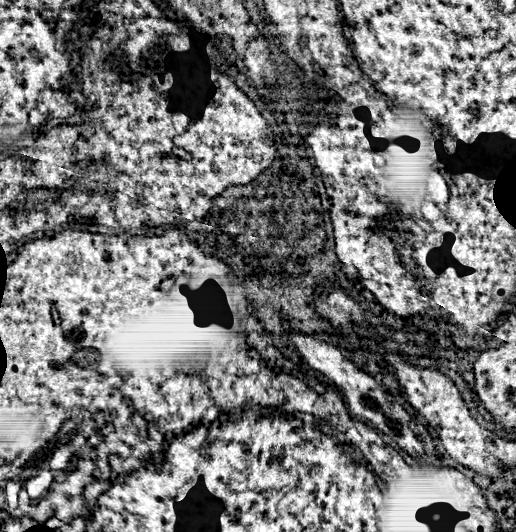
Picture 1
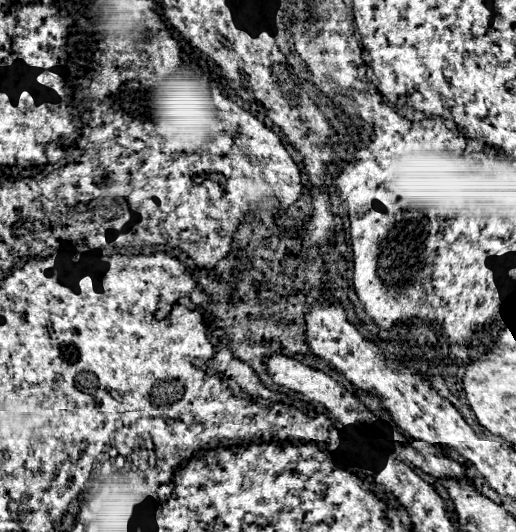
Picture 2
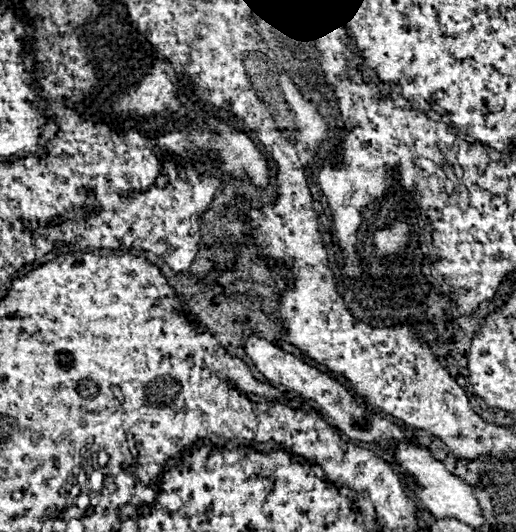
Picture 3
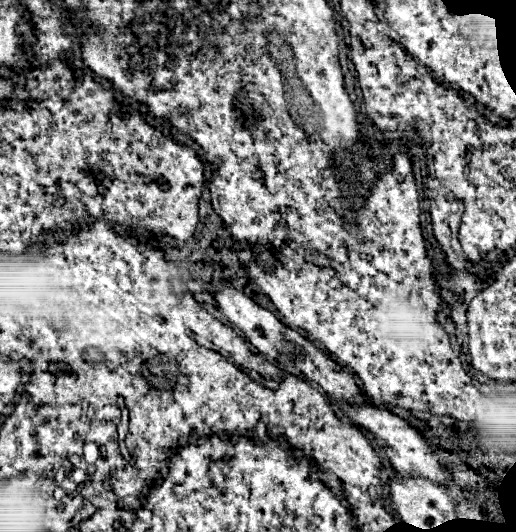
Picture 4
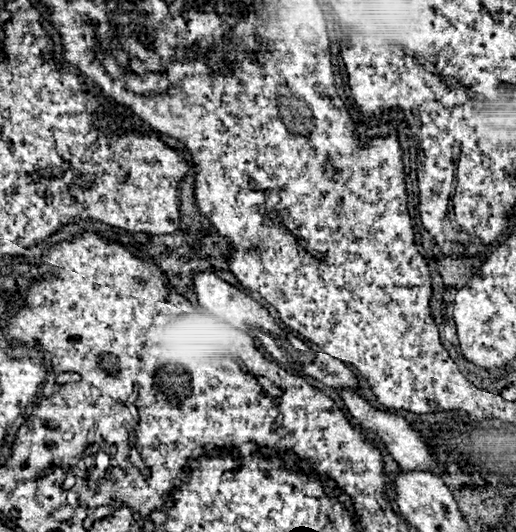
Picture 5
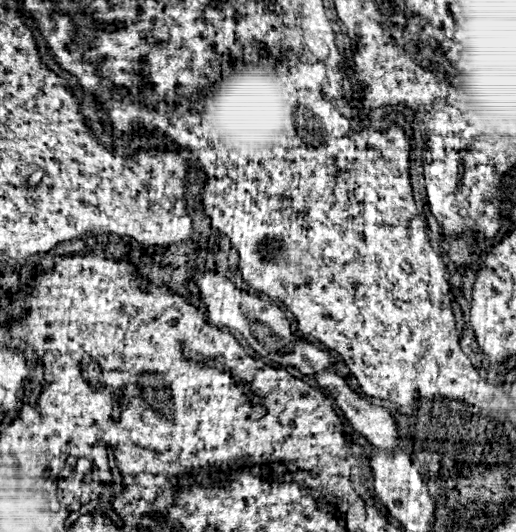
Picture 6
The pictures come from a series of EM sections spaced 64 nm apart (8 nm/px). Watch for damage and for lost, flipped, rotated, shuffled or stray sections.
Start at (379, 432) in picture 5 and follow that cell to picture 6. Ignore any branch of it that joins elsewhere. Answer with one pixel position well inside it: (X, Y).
(377, 426)

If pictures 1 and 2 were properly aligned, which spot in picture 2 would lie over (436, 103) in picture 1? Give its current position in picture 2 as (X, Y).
(448, 115)

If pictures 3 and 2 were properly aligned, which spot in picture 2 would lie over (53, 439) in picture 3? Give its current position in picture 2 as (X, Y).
(79, 434)

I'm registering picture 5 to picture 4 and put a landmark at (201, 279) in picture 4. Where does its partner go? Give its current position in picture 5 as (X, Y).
(189, 275)

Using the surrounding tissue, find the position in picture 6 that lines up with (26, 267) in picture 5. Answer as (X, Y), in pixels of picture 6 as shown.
(9, 263)

